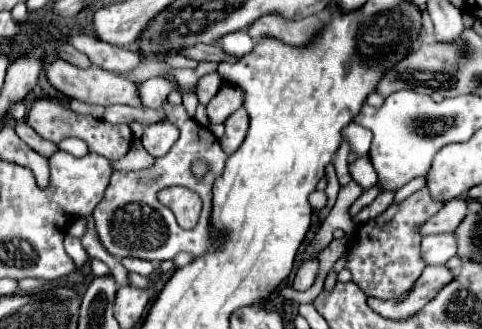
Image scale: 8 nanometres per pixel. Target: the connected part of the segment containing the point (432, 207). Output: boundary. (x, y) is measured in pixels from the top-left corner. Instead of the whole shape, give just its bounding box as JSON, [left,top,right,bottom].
[346,188,444,298]

